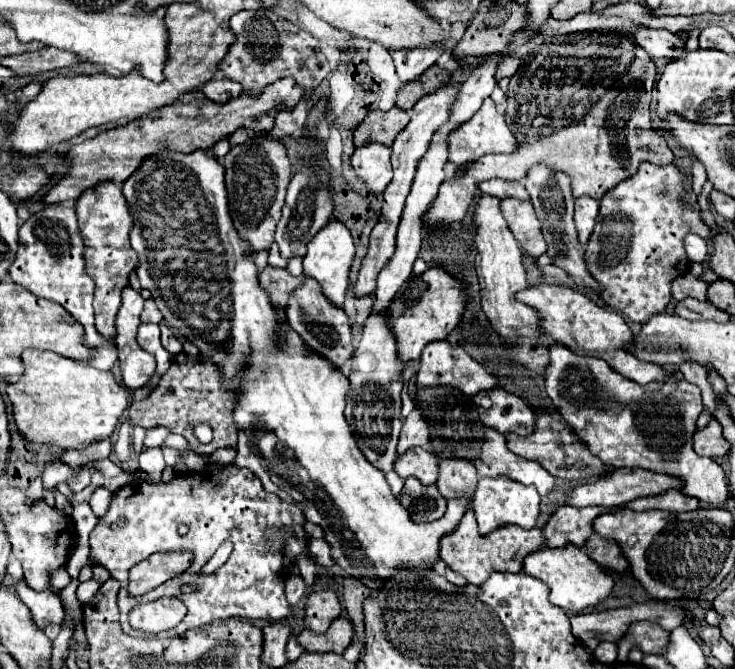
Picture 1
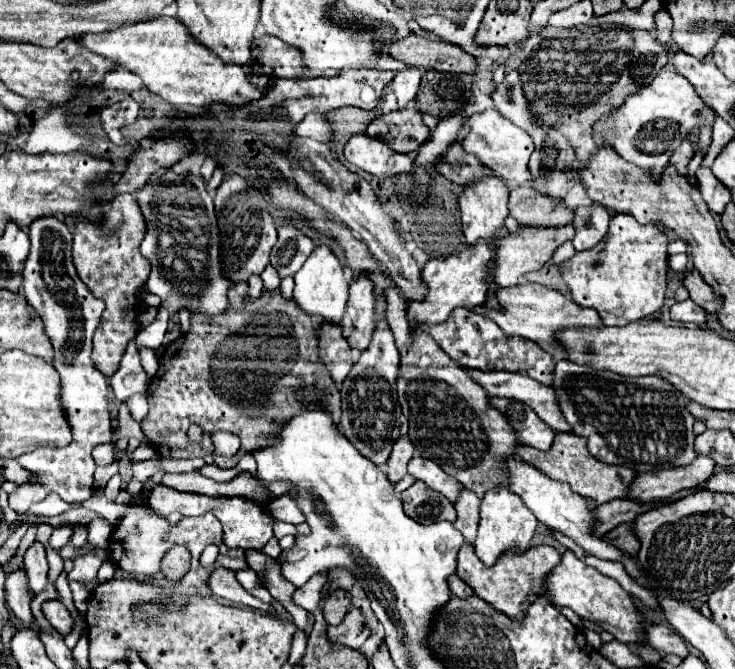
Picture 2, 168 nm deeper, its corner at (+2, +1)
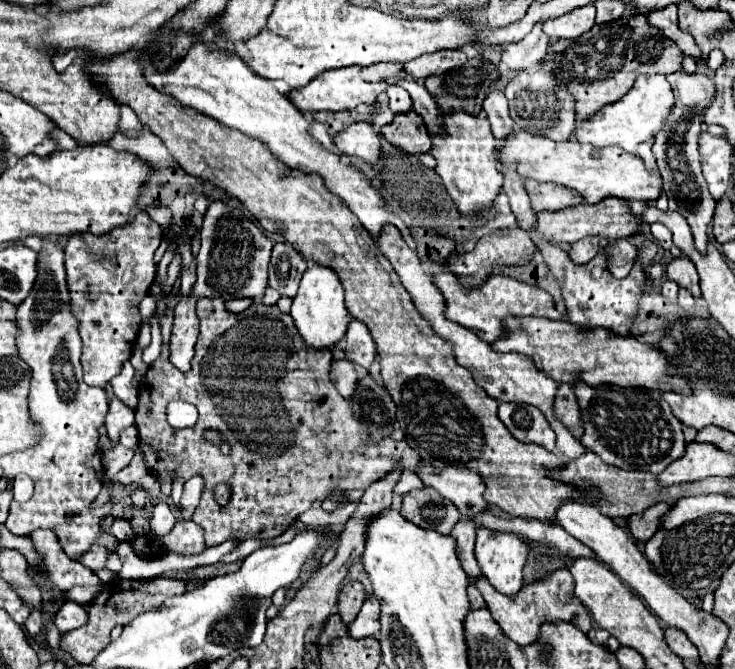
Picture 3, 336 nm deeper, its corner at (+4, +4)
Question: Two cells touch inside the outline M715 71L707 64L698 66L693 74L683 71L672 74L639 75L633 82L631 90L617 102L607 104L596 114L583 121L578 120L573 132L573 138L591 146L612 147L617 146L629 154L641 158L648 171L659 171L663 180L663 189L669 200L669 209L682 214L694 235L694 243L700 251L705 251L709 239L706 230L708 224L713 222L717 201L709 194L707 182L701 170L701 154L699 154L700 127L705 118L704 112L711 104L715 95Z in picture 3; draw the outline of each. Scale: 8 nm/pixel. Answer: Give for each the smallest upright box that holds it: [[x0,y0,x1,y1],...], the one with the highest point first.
[[652,64,717,251],[573,75,675,171]]

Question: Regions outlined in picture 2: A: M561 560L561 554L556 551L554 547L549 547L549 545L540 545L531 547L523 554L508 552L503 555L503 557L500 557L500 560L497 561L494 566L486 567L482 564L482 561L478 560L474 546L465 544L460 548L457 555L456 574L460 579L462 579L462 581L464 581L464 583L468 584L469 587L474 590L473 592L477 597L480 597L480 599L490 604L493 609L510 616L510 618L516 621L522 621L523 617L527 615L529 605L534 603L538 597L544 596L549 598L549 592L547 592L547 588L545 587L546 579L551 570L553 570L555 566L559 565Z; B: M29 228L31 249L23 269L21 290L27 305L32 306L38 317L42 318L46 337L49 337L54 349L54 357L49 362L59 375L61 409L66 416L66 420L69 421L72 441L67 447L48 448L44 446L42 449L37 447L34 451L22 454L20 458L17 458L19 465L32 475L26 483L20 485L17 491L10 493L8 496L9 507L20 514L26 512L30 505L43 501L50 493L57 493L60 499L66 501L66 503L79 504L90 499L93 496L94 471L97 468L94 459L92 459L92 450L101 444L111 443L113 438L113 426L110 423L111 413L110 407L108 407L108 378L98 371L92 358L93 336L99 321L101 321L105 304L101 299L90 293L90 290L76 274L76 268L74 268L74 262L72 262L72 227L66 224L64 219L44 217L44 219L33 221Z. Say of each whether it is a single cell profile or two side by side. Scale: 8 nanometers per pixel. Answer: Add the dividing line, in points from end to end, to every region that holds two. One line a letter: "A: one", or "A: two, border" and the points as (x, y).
A: one
B: one

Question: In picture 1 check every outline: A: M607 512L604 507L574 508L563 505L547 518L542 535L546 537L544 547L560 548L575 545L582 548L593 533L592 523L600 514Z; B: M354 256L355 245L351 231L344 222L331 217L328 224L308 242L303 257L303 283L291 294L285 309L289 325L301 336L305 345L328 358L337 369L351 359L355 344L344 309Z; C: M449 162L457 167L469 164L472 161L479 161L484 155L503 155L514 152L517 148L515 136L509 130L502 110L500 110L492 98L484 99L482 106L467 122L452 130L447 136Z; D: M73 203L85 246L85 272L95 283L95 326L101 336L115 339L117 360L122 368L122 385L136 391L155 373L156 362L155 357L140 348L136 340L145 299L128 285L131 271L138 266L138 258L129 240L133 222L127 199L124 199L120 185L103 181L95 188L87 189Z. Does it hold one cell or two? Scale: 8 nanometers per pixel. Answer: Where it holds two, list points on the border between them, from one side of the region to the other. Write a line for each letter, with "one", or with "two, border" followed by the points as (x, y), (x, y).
A: one
B: two, border (304, 276), (312, 277), (319, 284), (321, 291), (329, 301), (343, 307)
C: one
D: two, border (127, 284), (121, 290), (120, 304), (114, 316), (115, 337)

